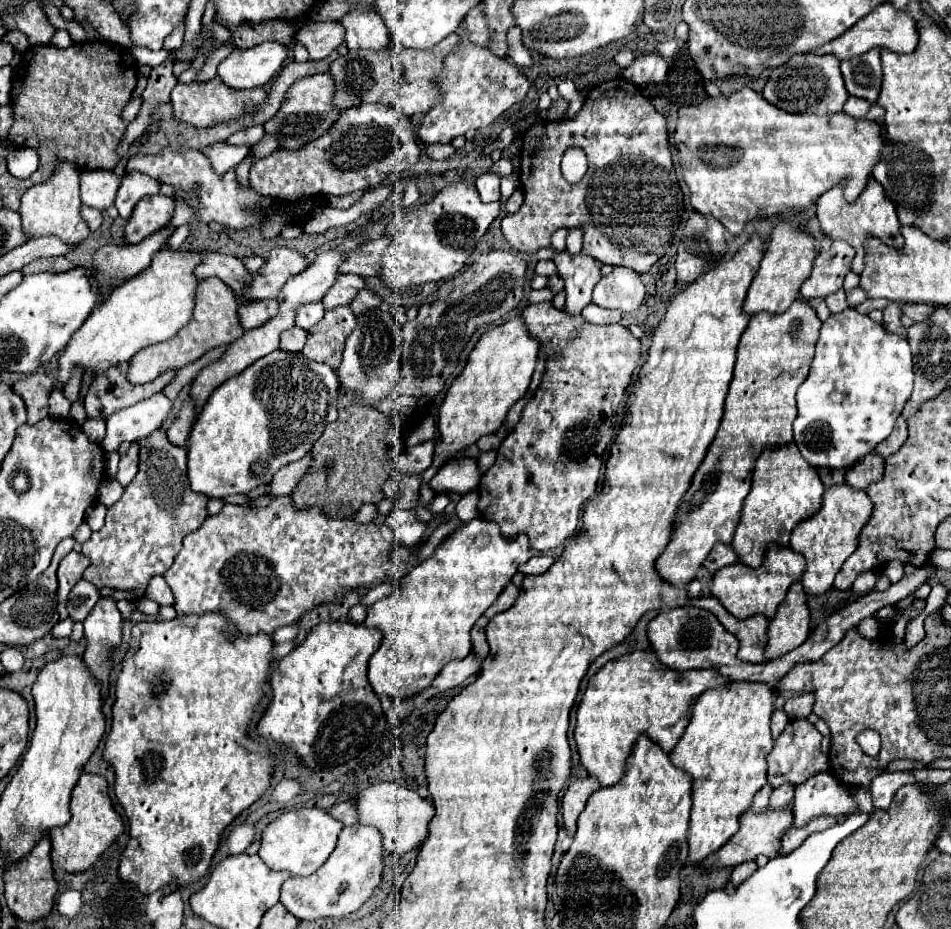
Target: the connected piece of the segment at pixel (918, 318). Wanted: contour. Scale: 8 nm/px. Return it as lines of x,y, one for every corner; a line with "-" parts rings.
901,304
901,308
903,308
903,314
915,322
925,322
929,314
935,310
933,304

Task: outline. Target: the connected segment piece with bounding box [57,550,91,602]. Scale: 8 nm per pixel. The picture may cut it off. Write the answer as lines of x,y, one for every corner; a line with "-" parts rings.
71,550
61,562
59,562
59,570
57,570
57,578
59,578
59,590
57,590
57,598
59,602
67,602
71,588
83,578
83,572
87,570
87,566
91,564
91,560
75,550

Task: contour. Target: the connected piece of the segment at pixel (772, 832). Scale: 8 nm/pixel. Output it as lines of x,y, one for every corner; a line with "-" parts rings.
785,806
783,810
763,810
763,812
753,812
751,808
745,810
741,814
741,820
739,820
741,828
739,832
729,838
727,844
723,844
715,854
711,854
707,860
705,860
705,866
709,870
717,870
717,868
725,868
725,866
739,866
747,860
755,860
757,856
765,854
767,858
773,858
779,854
779,848
781,848
781,836
785,830
789,830
789,826
793,826
793,808
791,806

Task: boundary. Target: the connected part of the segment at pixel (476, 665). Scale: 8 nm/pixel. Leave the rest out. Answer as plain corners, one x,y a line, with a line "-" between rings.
469,654
467,658
463,660
457,660
457,662
449,662
441,674
437,676
437,680
433,682
433,686
437,690
451,690
459,684
463,684
469,676
473,674
479,674
481,670
481,660
475,656
475,654

